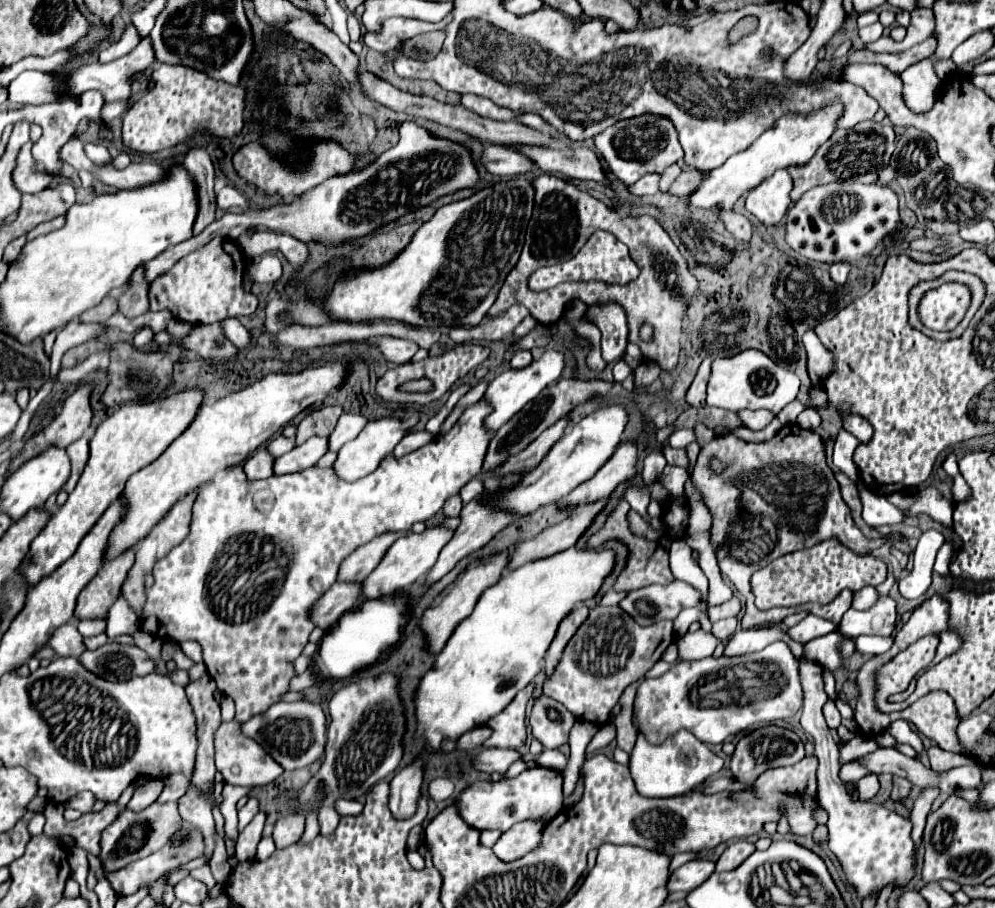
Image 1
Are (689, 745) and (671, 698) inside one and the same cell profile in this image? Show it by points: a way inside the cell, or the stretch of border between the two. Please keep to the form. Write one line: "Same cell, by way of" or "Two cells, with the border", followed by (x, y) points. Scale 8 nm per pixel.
Two cells, with the border (639, 732), (642, 732), (649, 742), (658, 744), (673, 736), (674, 733), (685, 729), (692, 733), (698, 741), (712, 748)

